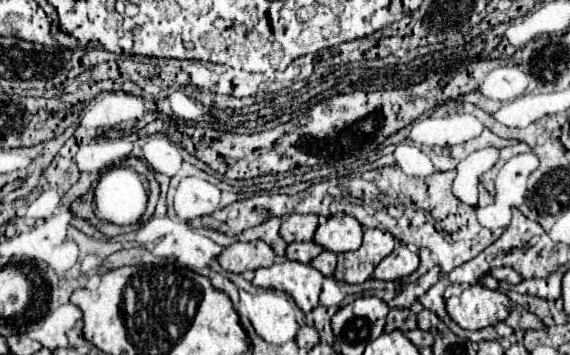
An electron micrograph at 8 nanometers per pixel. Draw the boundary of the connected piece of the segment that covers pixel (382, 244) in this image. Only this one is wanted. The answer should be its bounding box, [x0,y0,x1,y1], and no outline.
[334,229,394,283]

